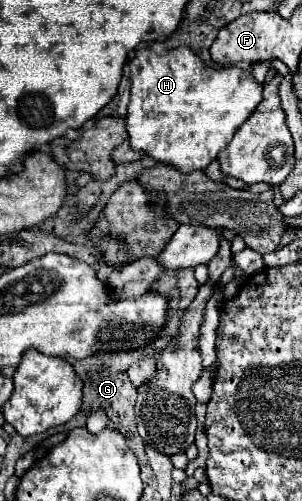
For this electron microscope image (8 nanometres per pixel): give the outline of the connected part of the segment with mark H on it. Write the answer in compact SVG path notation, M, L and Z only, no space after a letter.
M186 46L168 50L166 56L150 48L140 48L128 66L132 84L126 116L130 148L184 174L204 170L216 160L218 152L226 150L234 132L262 100L262 86L250 70L208 68Z

